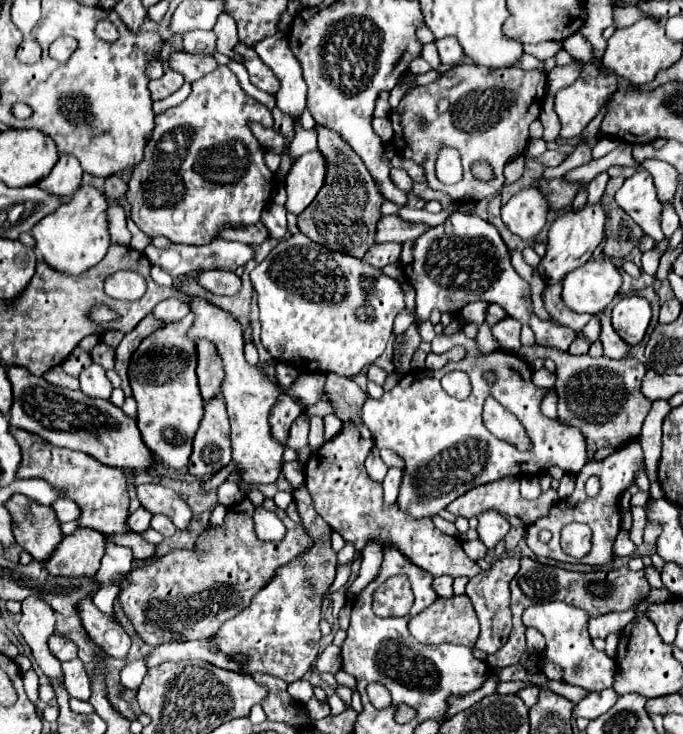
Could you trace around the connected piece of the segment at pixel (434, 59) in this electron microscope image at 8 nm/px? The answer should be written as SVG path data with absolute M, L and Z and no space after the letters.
M429 42L429 44L423 44L423 50L421 50L421 56L429 62L429 64L433 64L433 68L437 68L439 66L439 56L437 56L437 48L435 48L435 44L433 42Z

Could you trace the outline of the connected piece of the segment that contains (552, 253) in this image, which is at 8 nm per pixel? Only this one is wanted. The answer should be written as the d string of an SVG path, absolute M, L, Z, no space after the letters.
M601 204L595 206L585 206L581 212L565 212L561 214L549 228L549 240L547 240L547 252L541 258L537 270L543 276L543 280L547 284L559 284L563 282L563 278L579 268L581 264L585 264L593 250L599 246L601 236L603 236L603 226L605 226L605 212L601 208Z

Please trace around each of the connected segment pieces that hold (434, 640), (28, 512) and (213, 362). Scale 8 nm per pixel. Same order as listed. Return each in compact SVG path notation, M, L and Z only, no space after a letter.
M467 594L463 596L453 596L453 598L437 598L429 608L419 612L409 620L409 632L413 634L415 640L421 644L459 644L467 646L473 650L477 636L479 636L479 622L475 616L475 610L471 606L471 600Z
M13 494L5 508L13 518L13 536L17 544L33 556L33 560L47 562L51 552L63 540L61 522L51 506L35 504L23 494Z
M207 340L195 342L197 350L197 378L199 378L199 390L205 400L219 394L219 384L223 380L223 364L217 356L217 350Z

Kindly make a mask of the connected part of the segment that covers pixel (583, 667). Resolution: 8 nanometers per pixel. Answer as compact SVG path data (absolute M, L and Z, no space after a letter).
M545 602L524 610L522 620L526 627L528 625L539 627L539 632L547 640L547 646L541 652L541 658L551 660L563 670L565 684L581 686L587 692L599 692L613 686L613 676L617 672L617 666L605 652L599 652L593 648L591 638L587 634L587 620L589 620L587 612L583 612L581 608L573 608L565 602Z

